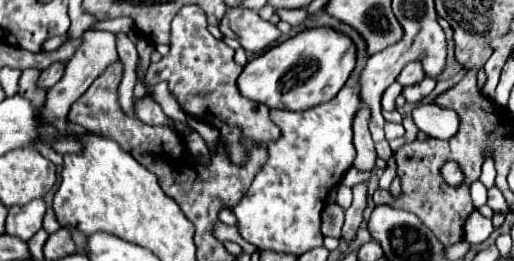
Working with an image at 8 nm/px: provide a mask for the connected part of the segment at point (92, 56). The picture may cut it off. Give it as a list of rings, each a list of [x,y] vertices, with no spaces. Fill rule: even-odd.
[[[89,29],[89,31],[83,33],[81,39],[83,39],[83,43],[81,43],[81,47],[75,51],[75,55],[69,59],[63,79],[61,79],[57,85],[53,85],[53,89],[47,91],[47,103],[45,103],[45,109],[41,111],[41,117],[45,117],[45,121],[49,121],[51,125],[57,125],[57,129],[61,129],[61,131],[67,131],[65,119],[67,119],[67,113],[69,113],[71,103],[75,103],[75,101],[89,89],[89,85],[91,85],[111,63],[119,61],[119,57],[117,57],[117,47],[115,47],[115,35],[113,35],[113,33]],[[53,109],[57,109],[59,115],[53,117]]]

